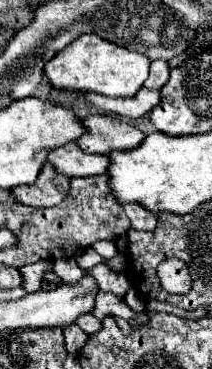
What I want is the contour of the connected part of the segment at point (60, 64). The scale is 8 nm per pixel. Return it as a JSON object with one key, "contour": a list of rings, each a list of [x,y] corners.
{"contour":[[[79,35],[73,43],[57,51],[49,63],[45,63],[45,75],[53,87],[97,91],[107,97],[131,97],[143,87],[143,81],[149,75],[149,59],[141,53],[109,43],[99,35]]]}

